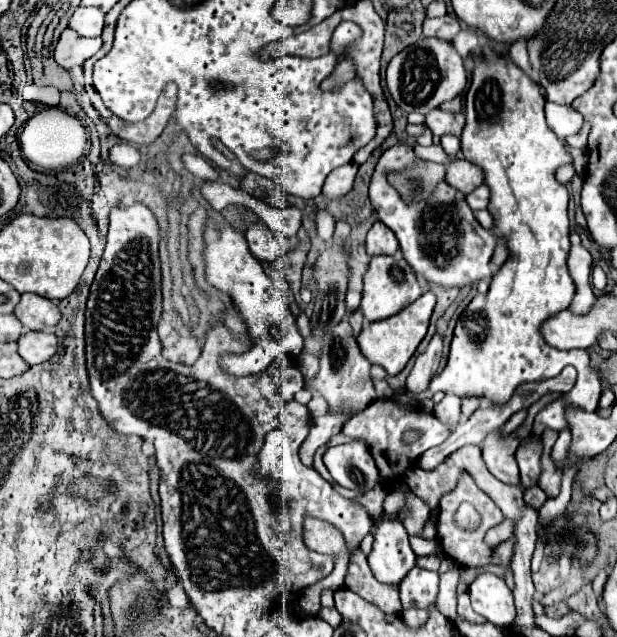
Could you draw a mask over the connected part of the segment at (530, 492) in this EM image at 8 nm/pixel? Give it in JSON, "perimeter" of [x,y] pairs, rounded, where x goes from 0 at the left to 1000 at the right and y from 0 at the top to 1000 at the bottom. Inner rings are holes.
{"perimeter":[[[864,763],[851,772],[851,782],[854,782],[854,791],[857,791],[857,794],[877,797],[890,779],[887,779],[872,763]]]}

